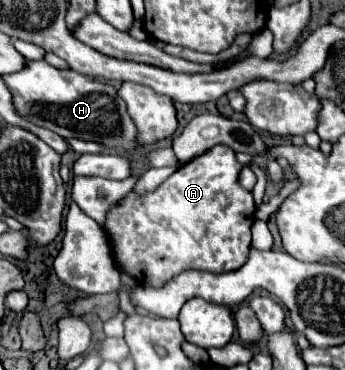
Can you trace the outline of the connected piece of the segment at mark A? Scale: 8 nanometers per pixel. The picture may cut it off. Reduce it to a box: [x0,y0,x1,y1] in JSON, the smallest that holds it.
[107,144,255,286]

